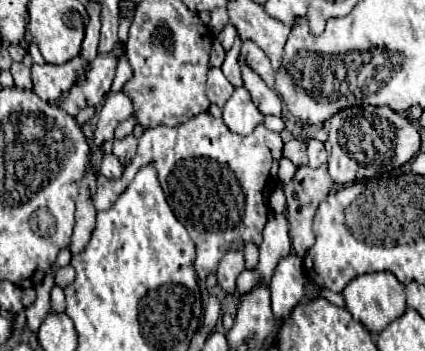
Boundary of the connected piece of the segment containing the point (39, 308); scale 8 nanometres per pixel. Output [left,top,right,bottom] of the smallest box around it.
[25,264,55,331]

